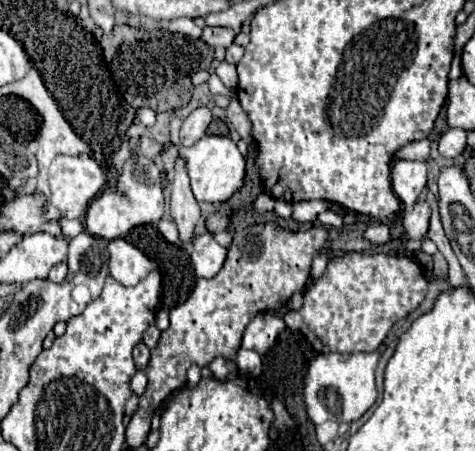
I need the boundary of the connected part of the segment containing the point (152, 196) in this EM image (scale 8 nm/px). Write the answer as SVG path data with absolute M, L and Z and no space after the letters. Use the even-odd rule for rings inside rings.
M136 158L128 160L124 164L124 172L118 178L118 188L116 192L102 192L98 194L92 204L88 206L86 214L86 230L92 236L104 238L104 240L114 240L120 236L126 236L130 228L138 224L154 224L162 218L164 214L164 194L162 194L162 180L160 180L160 170L158 166L148 160L148 158Z

